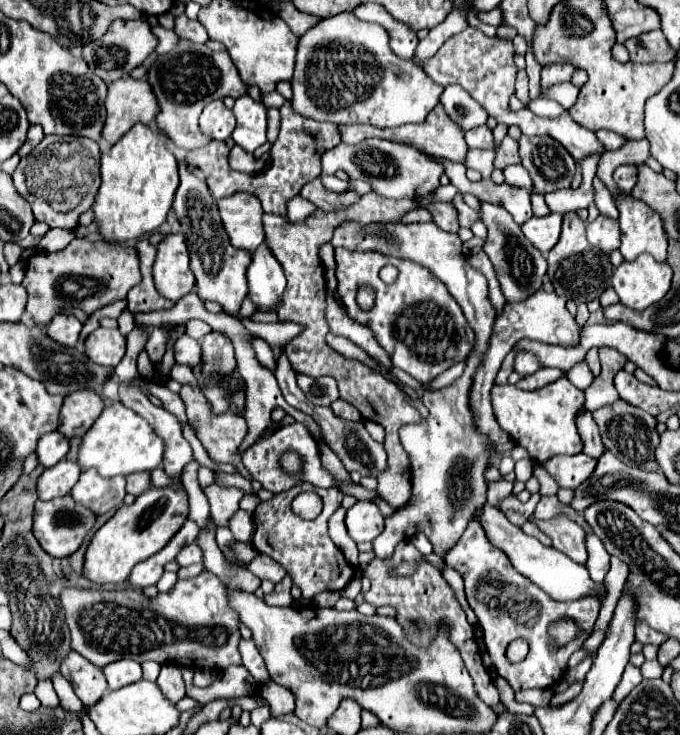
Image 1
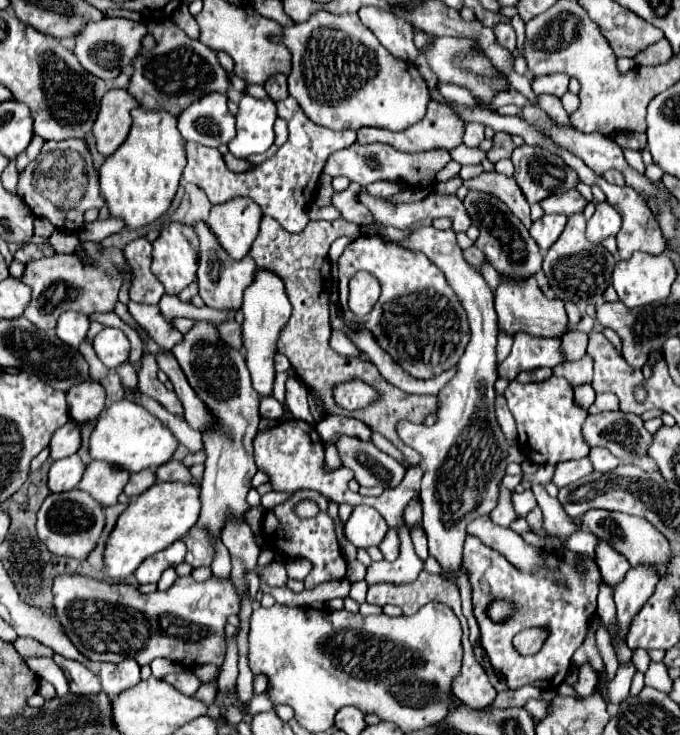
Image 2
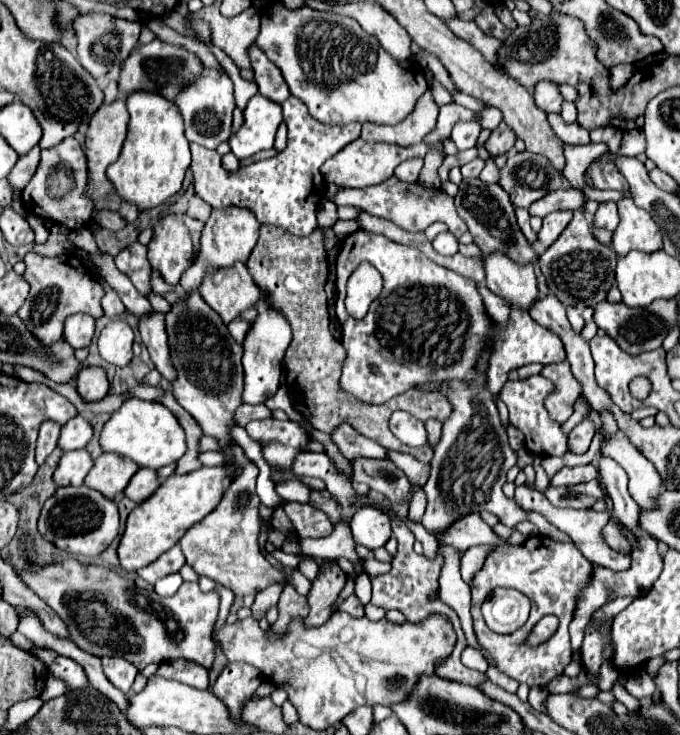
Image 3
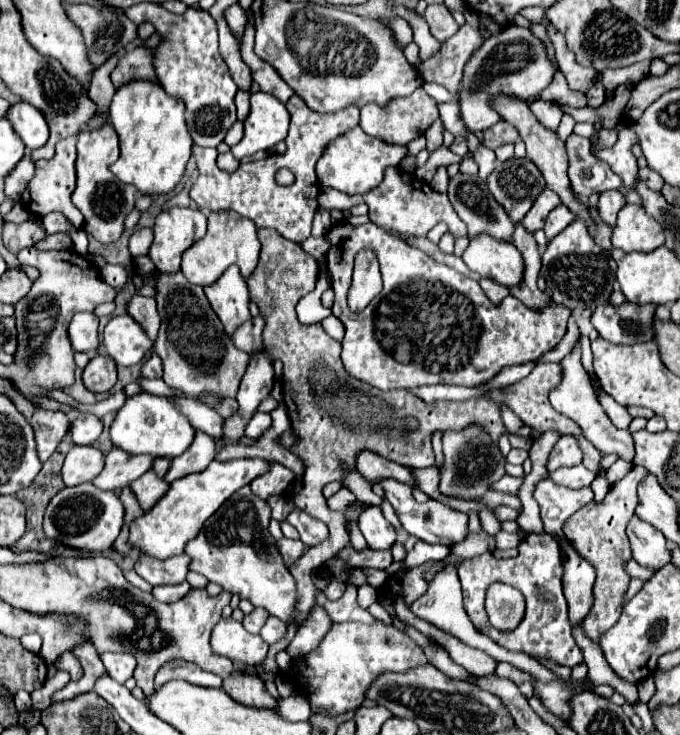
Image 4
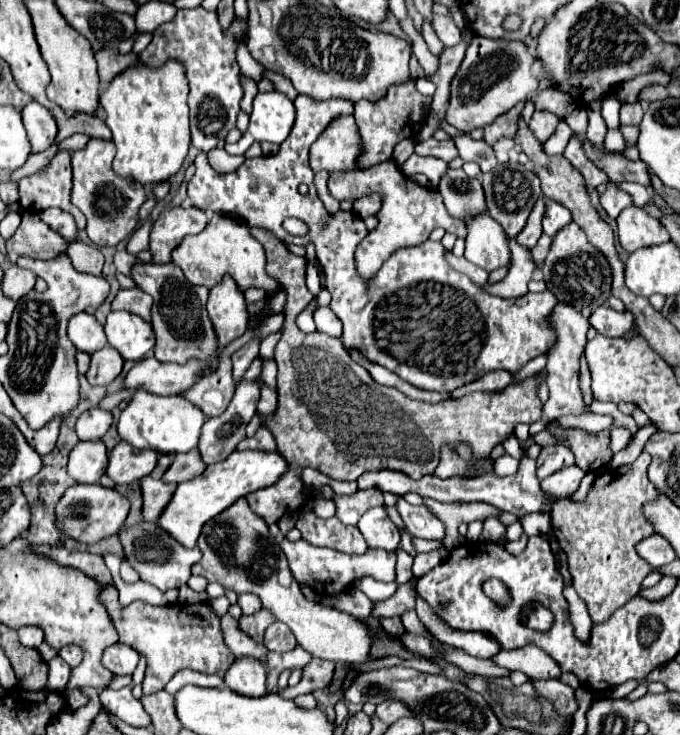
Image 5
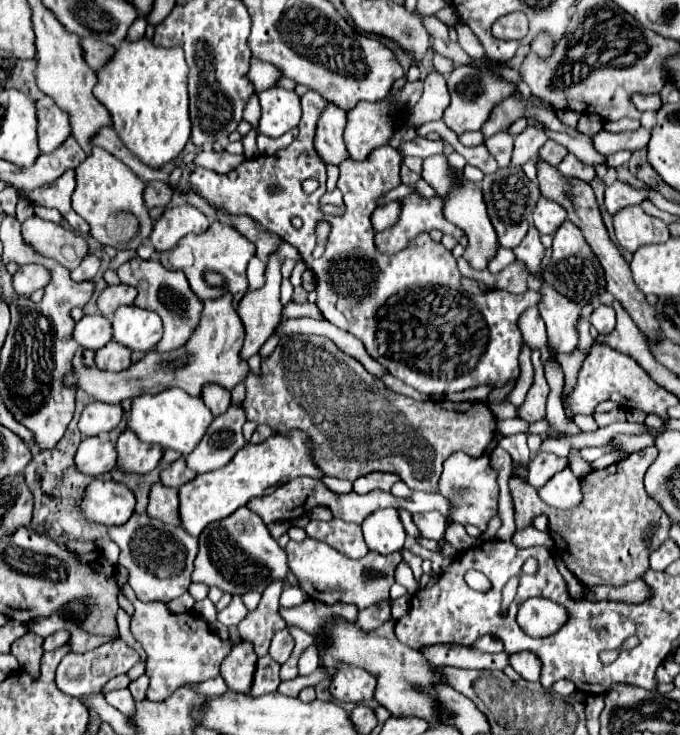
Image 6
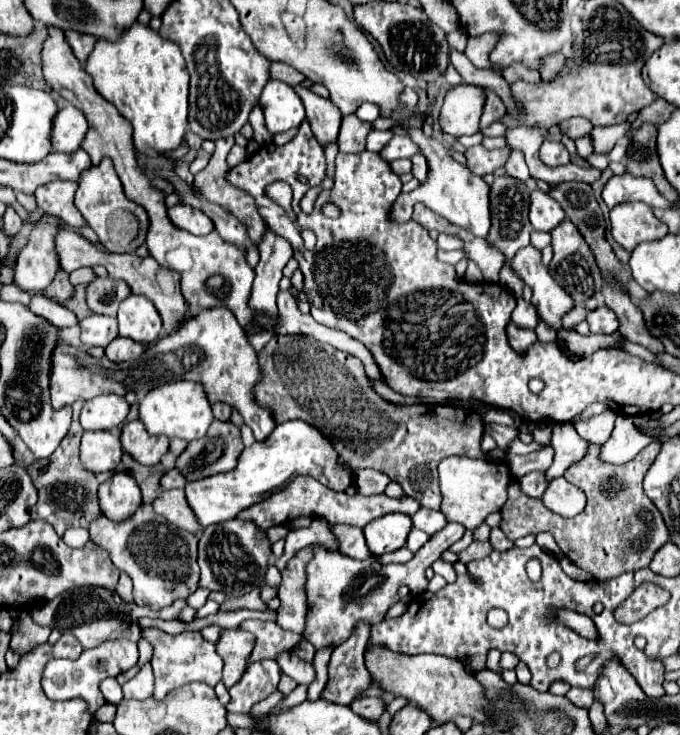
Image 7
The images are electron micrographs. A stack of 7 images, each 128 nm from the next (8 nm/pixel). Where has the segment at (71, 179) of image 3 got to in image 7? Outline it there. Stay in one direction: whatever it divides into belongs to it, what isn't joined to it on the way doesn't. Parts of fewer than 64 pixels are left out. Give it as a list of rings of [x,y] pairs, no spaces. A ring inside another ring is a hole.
[[[48,182],[36,190],[36,202],[38,208],[50,216],[62,218],[66,224],[74,228],[84,228],[86,220],[74,206],[74,192],[78,184],[76,182]]]

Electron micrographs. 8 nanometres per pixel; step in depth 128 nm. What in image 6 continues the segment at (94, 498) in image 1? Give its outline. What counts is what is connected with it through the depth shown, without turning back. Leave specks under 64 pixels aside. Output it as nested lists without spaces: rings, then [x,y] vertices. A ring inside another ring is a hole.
[[[122,432],[116,442],[118,452],[118,468],[124,474],[148,474],[152,472],[160,458],[162,448],[156,448],[156,444],[144,444],[136,440],[134,432]]]

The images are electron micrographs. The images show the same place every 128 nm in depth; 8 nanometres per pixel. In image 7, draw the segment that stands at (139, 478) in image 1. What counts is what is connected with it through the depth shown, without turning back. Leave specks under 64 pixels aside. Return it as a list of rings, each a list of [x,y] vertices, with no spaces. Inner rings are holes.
[[[162,490],[162,494],[152,504],[154,512],[162,518],[166,518],[170,524],[188,530],[198,532],[200,524],[196,524],[196,518],[192,516],[192,510],[188,508],[184,490]]]

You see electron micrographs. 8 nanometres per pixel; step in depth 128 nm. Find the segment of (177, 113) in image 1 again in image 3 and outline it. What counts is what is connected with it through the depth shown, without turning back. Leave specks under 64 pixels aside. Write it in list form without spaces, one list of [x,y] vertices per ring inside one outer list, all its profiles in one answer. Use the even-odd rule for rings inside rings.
[[[154,38],[150,44],[146,46],[138,46],[128,60],[124,62],[120,80],[118,80],[118,90],[122,96],[130,96],[132,92],[152,92],[152,94],[160,94],[168,100],[176,100],[176,96],[192,82],[196,82],[204,72],[204,64],[202,60],[182,48],[182,46],[174,46],[168,44],[160,38]]]

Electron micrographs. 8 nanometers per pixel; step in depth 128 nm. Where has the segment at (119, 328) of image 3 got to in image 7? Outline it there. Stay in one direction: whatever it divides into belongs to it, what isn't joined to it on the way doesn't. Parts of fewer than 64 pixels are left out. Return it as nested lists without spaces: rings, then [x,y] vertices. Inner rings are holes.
[[[132,294],[118,308],[118,328],[124,338],[132,338],[140,344],[152,344],[162,332],[162,320],[150,300]]]

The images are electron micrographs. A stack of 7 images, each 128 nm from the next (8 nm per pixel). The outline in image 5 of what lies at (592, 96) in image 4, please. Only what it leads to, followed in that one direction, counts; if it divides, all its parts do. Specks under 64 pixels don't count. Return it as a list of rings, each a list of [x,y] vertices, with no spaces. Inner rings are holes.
[[[592,100],[590,104],[588,104],[588,108],[586,108],[586,112],[588,112],[588,132],[586,132],[586,140],[590,142],[590,144],[594,144],[600,152],[604,152],[604,154],[622,154],[622,152],[610,152],[610,150],[606,150],[604,148],[604,136],[606,136],[606,122],[604,122],[604,118],[602,118],[602,114],[600,114],[600,106],[602,106],[602,102],[600,100]],[[618,182],[618,188],[622,188],[624,192],[628,192],[634,198],[636,206],[644,206],[650,200],[648,190],[642,184],[636,184],[636,182]]]

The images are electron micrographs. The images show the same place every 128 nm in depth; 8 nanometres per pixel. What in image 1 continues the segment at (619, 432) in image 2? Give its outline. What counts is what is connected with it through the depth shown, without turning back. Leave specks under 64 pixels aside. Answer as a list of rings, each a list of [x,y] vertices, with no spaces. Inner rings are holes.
[[[622,398],[598,408],[596,412],[592,412],[592,416],[600,428],[600,436],[604,440],[604,446],[612,454],[616,454],[618,460],[622,460],[624,464],[628,464],[632,468],[640,468],[646,472],[660,472],[660,466],[656,460],[656,444],[660,442],[660,434],[656,430],[656,426],[658,426],[656,416],[644,412],[638,406],[628,404]]]

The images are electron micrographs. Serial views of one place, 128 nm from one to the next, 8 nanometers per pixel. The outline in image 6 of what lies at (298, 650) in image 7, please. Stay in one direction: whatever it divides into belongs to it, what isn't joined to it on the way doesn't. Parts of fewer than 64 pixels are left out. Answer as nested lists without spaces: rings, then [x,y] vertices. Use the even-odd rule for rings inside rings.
[[[310,646],[310,648],[300,656],[298,674],[308,676],[308,674],[312,674],[316,668],[318,668],[318,650],[316,650],[314,646]]]

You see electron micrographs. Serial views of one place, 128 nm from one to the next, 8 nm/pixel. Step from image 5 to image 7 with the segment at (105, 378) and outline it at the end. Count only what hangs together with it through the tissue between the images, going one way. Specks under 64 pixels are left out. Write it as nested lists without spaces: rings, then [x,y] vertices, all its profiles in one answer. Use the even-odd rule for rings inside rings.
[[[114,338],[114,340],[106,346],[106,358],[112,360],[112,362],[128,362],[128,360],[140,358],[144,350],[146,350],[144,344],[136,344],[134,340]]]

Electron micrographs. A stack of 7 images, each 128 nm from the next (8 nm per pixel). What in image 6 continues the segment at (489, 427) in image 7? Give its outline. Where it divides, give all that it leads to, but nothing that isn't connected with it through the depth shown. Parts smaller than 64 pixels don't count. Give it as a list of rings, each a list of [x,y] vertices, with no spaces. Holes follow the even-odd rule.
[[[514,434],[514,436],[502,438],[500,446],[514,456],[514,476],[526,482],[528,462],[530,462],[530,450],[526,444],[526,434]]]

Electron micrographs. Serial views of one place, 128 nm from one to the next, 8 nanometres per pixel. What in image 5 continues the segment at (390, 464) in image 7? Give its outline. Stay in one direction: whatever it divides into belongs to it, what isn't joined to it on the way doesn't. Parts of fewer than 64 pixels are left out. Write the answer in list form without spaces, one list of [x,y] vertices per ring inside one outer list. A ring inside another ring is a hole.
[[[252,228],[252,236],[264,246],[266,250],[266,272],[272,276],[278,286],[286,292],[284,304],[284,326],[282,336],[276,344],[274,358],[278,362],[278,408],[272,416],[264,418],[264,426],[268,426],[278,442],[278,452],[286,458],[290,466],[298,468],[314,468],[328,478],[334,480],[356,480],[366,470],[400,470],[412,478],[422,478],[426,474],[434,474],[438,466],[438,454],[442,442],[448,446],[456,446],[458,442],[470,442],[473,454],[477,458],[488,457],[494,446],[502,444],[508,438],[516,438],[514,428],[516,424],[534,424],[542,418],[542,400],[538,398],[538,384],[544,380],[544,372],[538,372],[526,378],[520,384],[512,384],[500,392],[472,392],[462,398],[448,398],[438,404],[426,404],[412,400],[398,392],[396,388],[382,386],[372,380],[366,368],[356,364],[340,338],[332,338],[328,334],[312,332],[306,334],[298,330],[296,316],[298,312],[308,306],[314,298],[306,288],[306,258],[292,254],[282,240],[272,236],[268,230]]]

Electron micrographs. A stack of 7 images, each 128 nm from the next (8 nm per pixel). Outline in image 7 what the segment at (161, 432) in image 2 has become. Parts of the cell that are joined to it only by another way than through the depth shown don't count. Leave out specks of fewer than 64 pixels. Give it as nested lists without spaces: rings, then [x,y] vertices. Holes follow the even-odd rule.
[[[182,380],[182,382],[176,382],[176,384],[164,384],[160,388],[150,390],[144,396],[144,400],[140,402],[138,420],[144,424],[144,428],[152,436],[182,438],[186,442],[192,442],[192,440],[206,436],[206,430],[212,424],[214,416],[212,416],[212,410],[210,410],[210,402],[204,396],[204,390],[200,390],[198,384]]]

